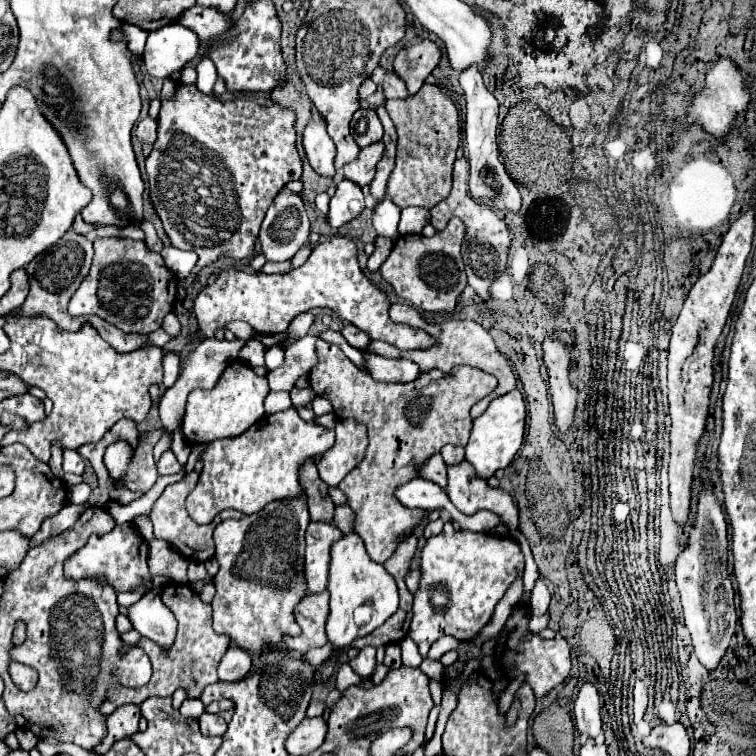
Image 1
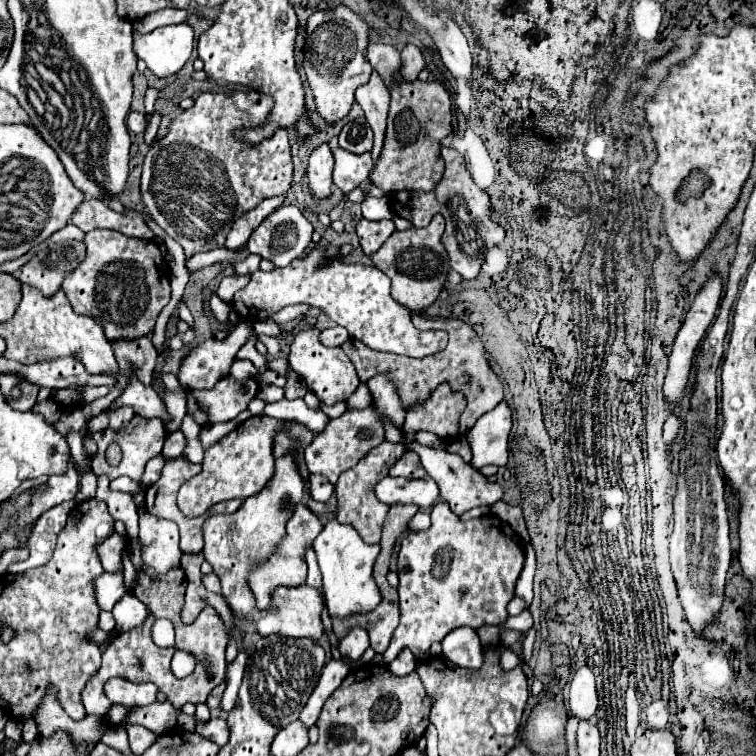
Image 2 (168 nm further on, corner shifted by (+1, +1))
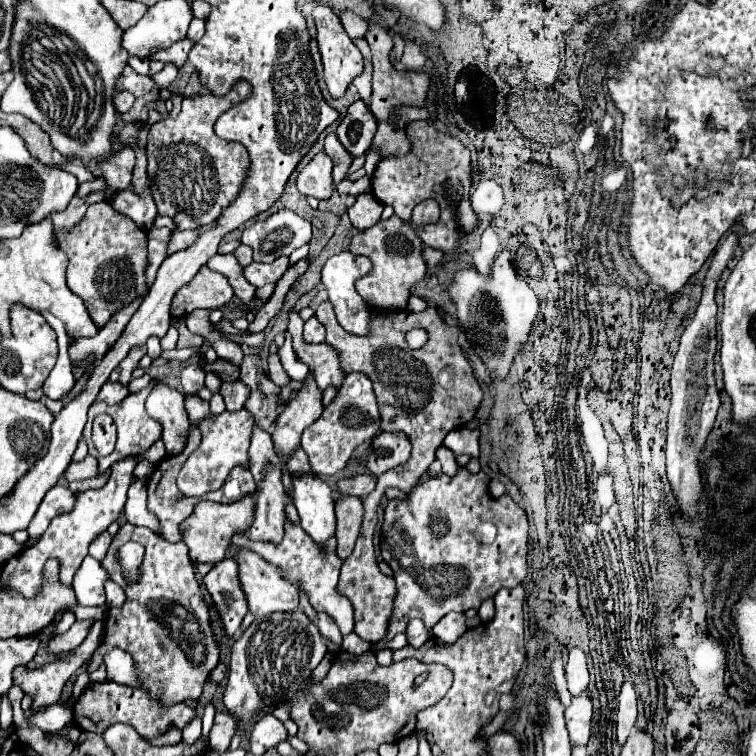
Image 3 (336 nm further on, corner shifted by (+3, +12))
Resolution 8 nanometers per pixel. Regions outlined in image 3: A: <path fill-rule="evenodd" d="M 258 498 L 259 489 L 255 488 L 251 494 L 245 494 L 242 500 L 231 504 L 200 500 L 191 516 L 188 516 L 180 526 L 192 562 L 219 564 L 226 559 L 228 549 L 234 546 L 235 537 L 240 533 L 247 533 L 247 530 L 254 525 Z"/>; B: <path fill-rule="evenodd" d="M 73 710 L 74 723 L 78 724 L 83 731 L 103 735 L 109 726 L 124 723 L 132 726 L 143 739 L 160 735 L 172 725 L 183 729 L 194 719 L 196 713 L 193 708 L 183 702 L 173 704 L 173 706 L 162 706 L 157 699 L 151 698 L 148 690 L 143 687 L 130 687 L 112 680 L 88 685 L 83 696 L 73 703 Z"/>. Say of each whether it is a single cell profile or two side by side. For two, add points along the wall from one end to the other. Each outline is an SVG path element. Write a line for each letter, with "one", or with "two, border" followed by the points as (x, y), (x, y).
A: one
B: one

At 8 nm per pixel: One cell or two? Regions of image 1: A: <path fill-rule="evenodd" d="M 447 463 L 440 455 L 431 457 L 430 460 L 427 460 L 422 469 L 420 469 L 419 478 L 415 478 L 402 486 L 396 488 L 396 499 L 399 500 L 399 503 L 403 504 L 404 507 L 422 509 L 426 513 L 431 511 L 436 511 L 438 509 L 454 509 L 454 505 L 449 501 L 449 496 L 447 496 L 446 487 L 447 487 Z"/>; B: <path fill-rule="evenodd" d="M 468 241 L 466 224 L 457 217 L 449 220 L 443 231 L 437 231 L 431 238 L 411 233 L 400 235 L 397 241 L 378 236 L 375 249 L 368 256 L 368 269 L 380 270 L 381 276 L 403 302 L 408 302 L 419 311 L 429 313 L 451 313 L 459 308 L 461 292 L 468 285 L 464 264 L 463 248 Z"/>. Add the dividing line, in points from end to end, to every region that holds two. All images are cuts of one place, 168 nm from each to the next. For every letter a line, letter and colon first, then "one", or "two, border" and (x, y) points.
A: two, border (419, 477), (428, 479), (445, 489)
B: two, border (394, 241), (387, 257), (379, 266), (380, 269)

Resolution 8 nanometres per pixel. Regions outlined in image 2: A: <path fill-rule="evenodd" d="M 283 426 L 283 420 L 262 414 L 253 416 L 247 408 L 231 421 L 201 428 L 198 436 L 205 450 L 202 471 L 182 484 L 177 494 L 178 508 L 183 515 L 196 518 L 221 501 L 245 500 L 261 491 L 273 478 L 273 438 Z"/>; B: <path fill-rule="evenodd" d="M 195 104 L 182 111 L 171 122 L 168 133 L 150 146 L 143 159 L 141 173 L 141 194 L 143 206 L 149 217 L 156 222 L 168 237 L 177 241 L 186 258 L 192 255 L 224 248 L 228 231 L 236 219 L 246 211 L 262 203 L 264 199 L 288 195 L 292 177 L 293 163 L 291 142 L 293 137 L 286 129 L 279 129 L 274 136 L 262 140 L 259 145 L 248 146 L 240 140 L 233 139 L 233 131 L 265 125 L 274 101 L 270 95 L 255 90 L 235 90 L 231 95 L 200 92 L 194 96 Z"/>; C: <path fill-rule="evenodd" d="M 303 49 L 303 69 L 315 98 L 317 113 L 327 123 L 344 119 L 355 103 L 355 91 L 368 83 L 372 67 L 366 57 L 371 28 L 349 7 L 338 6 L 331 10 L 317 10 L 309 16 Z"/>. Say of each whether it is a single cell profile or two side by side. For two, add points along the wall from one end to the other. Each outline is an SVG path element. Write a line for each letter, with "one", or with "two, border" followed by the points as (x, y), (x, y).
A: two, border (252, 416), (240, 422), (205, 450)
B: one
C: one

